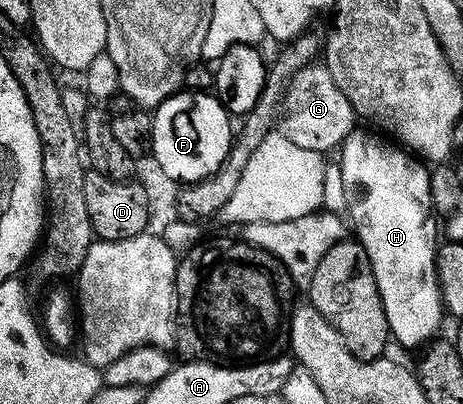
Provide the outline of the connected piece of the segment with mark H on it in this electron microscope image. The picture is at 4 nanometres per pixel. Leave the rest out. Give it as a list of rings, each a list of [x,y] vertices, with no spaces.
[[[352,130],[351,135],[337,150],[341,180],[345,180],[347,210],[351,214],[349,222],[352,227],[355,225],[354,237],[365,248],[371,261],[373,276],[381,292],[381,304],[385,308],[385,316],[391,329],[391,338],[403,346],[423,348],[438,335],[435,333],[438,332],[443,318],[445,319],[443,298],[439,294],[439,277],[435,271],[436,219],[431,206],[430,173],[416,155],[398,144],[392,144],[386,137],[367,130]]]

